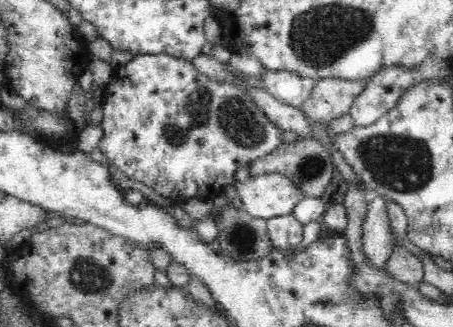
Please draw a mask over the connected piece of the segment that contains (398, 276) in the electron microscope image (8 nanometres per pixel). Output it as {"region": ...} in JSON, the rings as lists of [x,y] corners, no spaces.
{"region":[[[397,247],[391,253],[387,270],[393,279],[412,286],[420,285],[426,277],[425,262],[404,247]]]}

